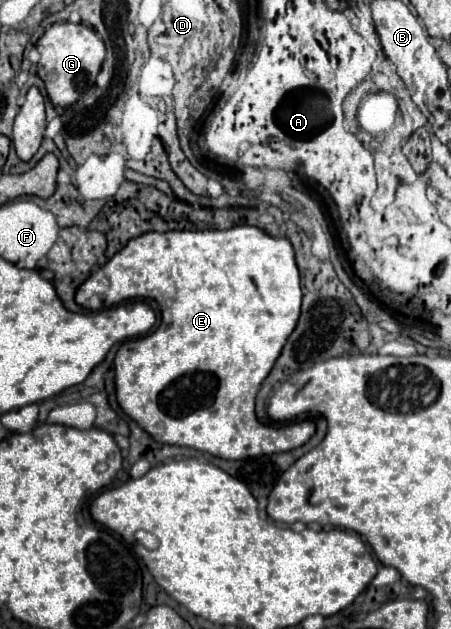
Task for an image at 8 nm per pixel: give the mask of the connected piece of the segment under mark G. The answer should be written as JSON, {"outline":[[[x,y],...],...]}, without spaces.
{"outline":[[[58,22],[48,28],[38,40],[36,48],[40,52],[38,76],[44,80],[48,98],[56,106],[70,106],[80,100],[82,94],[86,94],[96,84],[96,76],[106,56],[104,42],[96,36],[96,32],[84,24],[72,22]]]}

